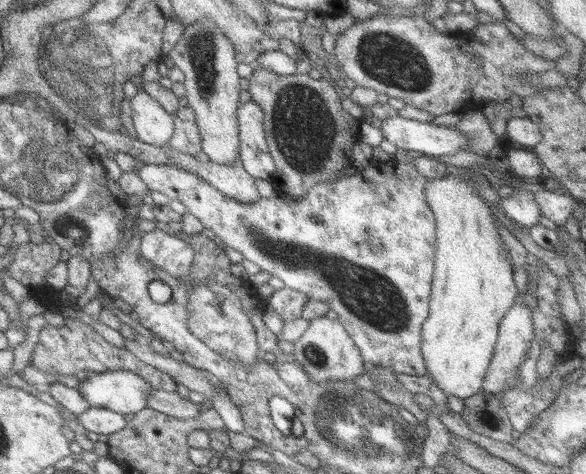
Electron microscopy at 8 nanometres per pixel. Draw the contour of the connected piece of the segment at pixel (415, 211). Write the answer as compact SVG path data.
M381 159L377 162L379 168L375 170L365 167L363 174L314 184L290 204L281 195L243 204L221 194L193 173L169 164L142 163L135 173L150 191L155 190L169 201L177 200L183 204L186 213L194 216L202 228L209 228L225 247L239 252L259 271L276 276L284 287L305 293L308 300L327 304L337 315L340 326L354 343L364 364L419 377L425 374L419 352L419 332L428 316L435 252L434 220L424 197L427 179L417 173L412 162L393 161L391 166Z

